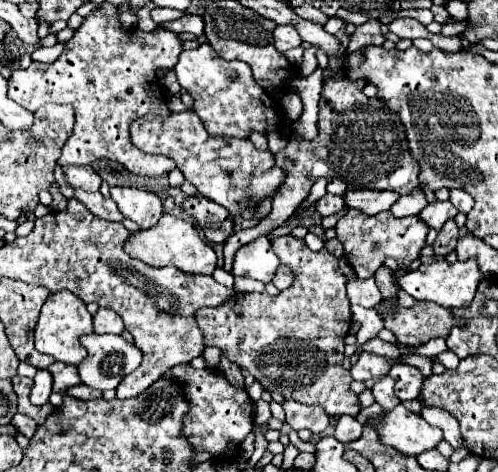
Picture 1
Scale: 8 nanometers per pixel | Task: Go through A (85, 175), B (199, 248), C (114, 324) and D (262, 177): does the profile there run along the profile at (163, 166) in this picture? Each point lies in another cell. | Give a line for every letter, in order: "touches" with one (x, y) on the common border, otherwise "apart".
A: touches (77, 164)
B: apart
C: apart
D: touches (142, 150)

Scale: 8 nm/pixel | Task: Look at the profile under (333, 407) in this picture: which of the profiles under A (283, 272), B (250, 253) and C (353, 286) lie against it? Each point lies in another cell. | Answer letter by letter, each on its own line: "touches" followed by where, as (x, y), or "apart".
A: touches (292, 272)
B: touches (274, 253)
C: touches (346, 293)

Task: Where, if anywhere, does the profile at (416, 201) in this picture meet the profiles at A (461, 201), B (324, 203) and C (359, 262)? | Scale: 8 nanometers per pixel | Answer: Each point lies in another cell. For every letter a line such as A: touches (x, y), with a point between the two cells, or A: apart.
A: apart
B: apart
C: touches (401, 216)

